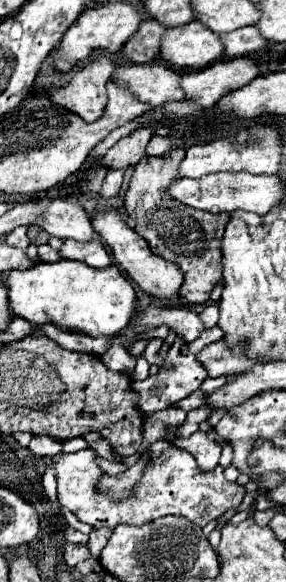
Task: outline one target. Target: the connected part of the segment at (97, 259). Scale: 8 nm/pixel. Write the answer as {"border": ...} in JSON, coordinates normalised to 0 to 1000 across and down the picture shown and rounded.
{"border":[[[227,412],[220,426],[206,430],[213,443],[227,447],[269,447],[269,450],[297,450],[304,457],[332,457],[332,460],[367,460],[388,450],[388,440],[374,436],[367,423],[346,412],[318,412],[318,416],[269,416],[269,412]]]}

